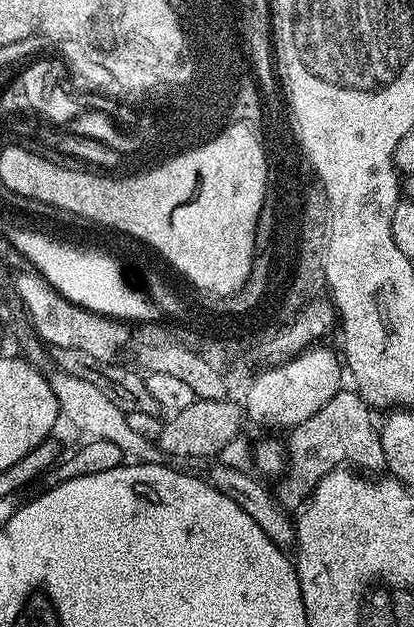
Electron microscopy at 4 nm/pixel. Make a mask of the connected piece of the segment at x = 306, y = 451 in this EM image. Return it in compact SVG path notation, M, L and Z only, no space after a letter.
M340 390L334 395L332 402L320 406L320 410L312 414L312 418L289 429L287 436L290 437L284 440L285 469L278 480L282 480L278 484L278 490L276 488L276 499L283 508L301 509L304 502L309 500L314 487L335 468L353 466L370 474L378 474L385 469L386 459L384 446L380 442L380 428L376 420L374 424L370 417L370 405L362 401L357 391L346 391Z

